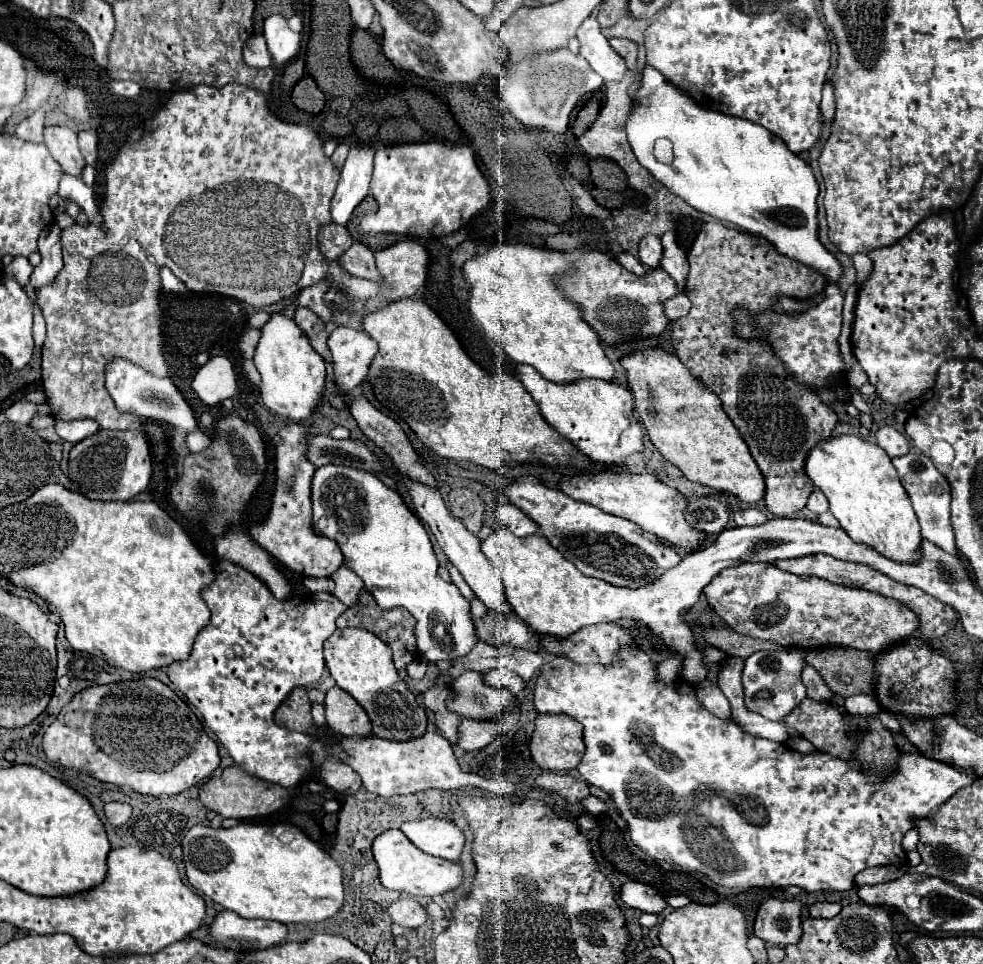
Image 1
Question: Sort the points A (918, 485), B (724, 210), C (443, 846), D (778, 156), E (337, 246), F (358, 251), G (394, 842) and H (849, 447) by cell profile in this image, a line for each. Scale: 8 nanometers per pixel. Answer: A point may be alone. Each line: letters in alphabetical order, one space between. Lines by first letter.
A
B D
C
E
F
G
H

